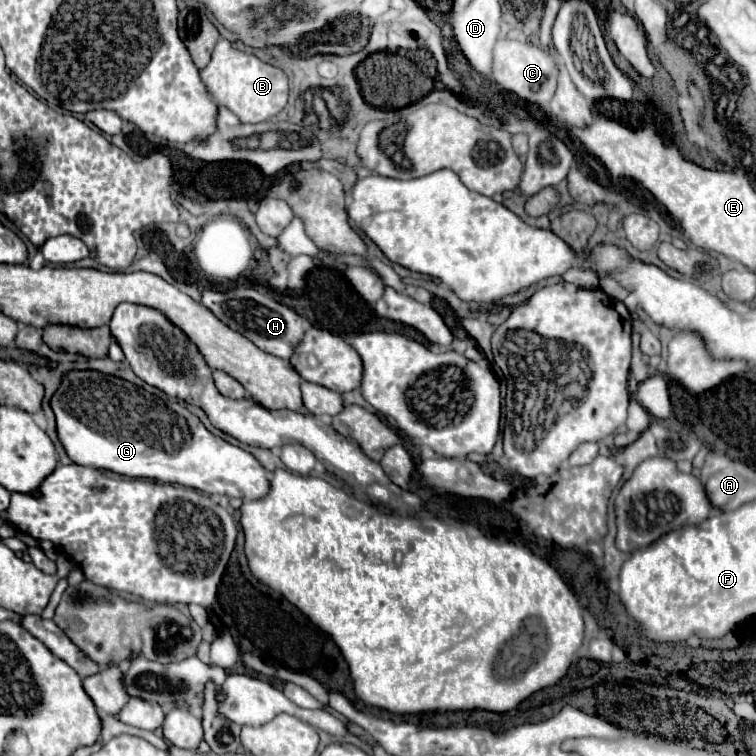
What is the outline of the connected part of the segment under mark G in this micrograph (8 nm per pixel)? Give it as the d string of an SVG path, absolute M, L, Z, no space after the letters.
M91 369L67 371L61 377L61 385L53 393L49 403L57 421L59 441L63 443L69 459L77 465L93 467L97 471L105 469L133 479L155 479L161 483L177 483L197 489L205 495L219 493L227 497L239 497L243 501L259 499L269 491L269 475L251 453L209 433L205 425L199 421L199 417L195 417L179 401L151 395L143 387L129 383L121 377L105 375Z

